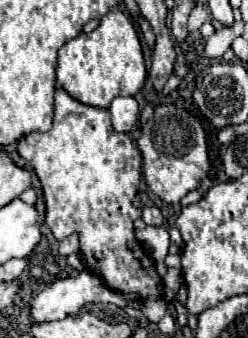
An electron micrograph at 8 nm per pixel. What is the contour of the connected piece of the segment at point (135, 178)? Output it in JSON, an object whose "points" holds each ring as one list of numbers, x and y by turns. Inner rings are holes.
{"points":[[63,89,55,91,55,117,53,127,47,133,31,133,17,143,17,153,33,167,41,181,45,199,45,225,51,229,53,237,61,243,71,233,79,233,79,253,85,269,99,275,105,285,123,295,137,295,139,301,157,301,163,297,161,277,155,263,135,237,133,221,141,217,141,209,133,205,141,183,141,153,135,141,127,133,117,133,111,127,109,111,83,105,69,97]]}

